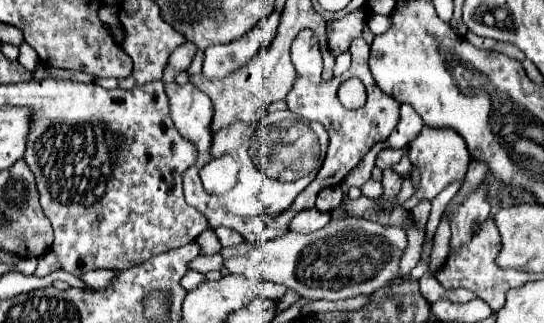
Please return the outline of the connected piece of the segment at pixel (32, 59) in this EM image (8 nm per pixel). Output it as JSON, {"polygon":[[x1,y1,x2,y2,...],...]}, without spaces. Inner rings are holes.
{"polygon":[[26,41,20,45,20,57,18,57,18,61,20,61,20,65,24,65,28,71,34,71,36,65,38,65,38,55,36,55,36,51,32,51,32,47,30,47]]}

